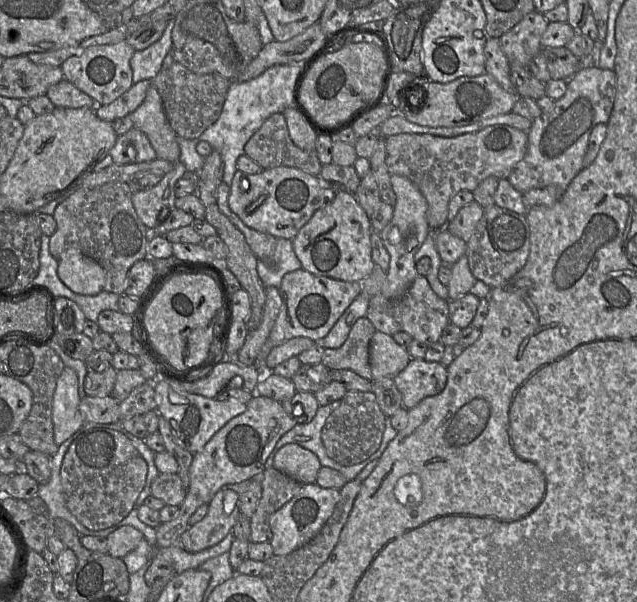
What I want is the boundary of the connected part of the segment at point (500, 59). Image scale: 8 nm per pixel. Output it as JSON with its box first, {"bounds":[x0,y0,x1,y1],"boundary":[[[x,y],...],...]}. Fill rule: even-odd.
{"bounds":[484,37,518,95],"boundary":[[[490,37],[484,47],[485,70],[506,92],[518,95],[511,78],[511,68],[499,39]]]}

